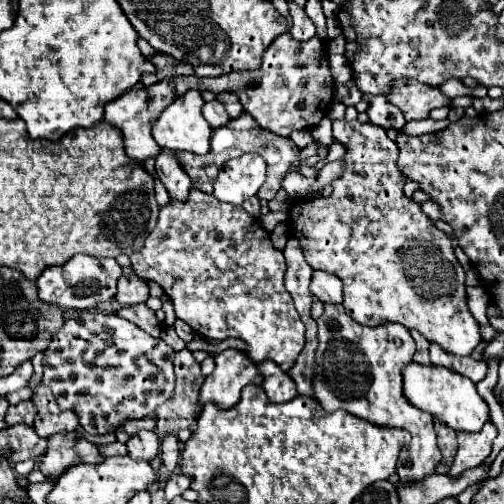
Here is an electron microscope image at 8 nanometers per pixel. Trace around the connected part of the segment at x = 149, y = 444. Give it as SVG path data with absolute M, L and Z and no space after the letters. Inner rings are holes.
M139 430L127 440L127 450L131 458L141 458L141 460L153 460L159 454L159 438L155 432L149 430Z

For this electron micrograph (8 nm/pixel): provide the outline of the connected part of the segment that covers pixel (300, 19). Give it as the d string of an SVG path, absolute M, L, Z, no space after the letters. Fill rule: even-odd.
M289 2L289 12L293 18L293 26L291 26L291 36L297 40L309 40L315 34L315 24L313 20L305 14L305 10L301 6L297 6L295 2Z

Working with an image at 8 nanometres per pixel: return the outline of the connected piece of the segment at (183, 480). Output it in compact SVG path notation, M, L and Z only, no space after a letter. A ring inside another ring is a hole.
M175 474L167 480L165 484L165 496L167 498L175 498L179 494L183 494L187 488L191 486L191 478L189 476L183 476L183 474Z

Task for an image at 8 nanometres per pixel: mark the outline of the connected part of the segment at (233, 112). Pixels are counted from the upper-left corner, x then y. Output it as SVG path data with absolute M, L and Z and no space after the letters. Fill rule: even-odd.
M221 92L221 94L217 94L217 100L223 102L223 106L225 106L225 110L227 110L227 114L229 114L231 118L241 116L243 106L241 106L237 94L233 94L233 92Z

